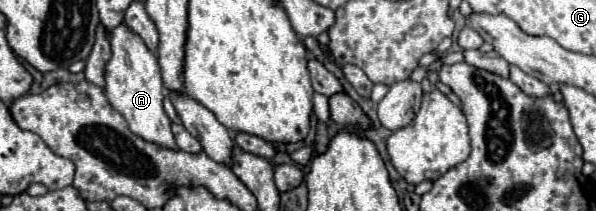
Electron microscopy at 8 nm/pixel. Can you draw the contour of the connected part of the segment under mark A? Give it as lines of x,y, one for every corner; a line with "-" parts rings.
118,25
112,31
112,59
106,65
106,95
116,111
124,115
128,127
134,135
142,137
148,143
160,145
164,149
178,151
176,139
170,129
170,117
162,109
162,79
160,79
160,65
156,55
142,43
142,39
126,29
126,25

